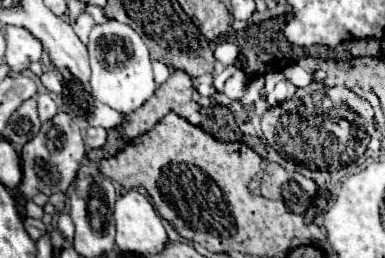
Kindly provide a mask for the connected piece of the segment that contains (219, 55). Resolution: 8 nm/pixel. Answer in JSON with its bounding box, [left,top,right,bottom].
[214,42,238,65]

